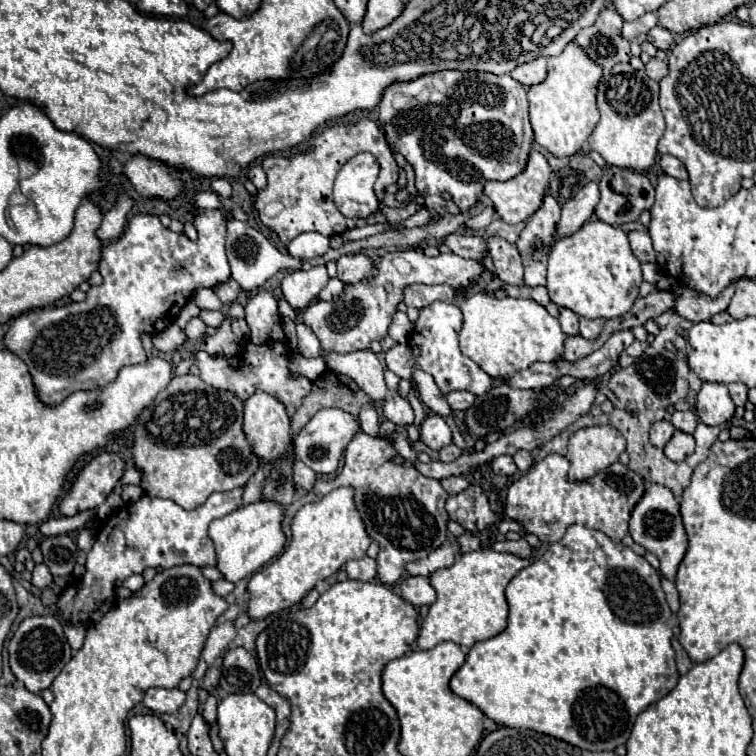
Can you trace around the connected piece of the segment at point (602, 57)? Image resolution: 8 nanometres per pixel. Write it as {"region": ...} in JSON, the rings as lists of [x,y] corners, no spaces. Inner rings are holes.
{"region":[[[608,6],[600,12],[594,26],[584,28],[576,36],[576,42],[594,62],[600,62],[604,70],[610,70],[614,64],[630,60],[630,42],[620,34],[622,24],[622,16],[614,6]]]}

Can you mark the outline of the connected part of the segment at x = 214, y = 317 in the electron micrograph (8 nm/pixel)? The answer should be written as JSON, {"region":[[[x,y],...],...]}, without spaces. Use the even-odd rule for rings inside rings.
{"region":[[[202,310],[200,312],[200,318],[202,318],[202,322],[206,324],[206,326],[214,326],[214,328],[218,328],[220,324],[222,324],[222,320],[224,320],[224,314],[222,312],[208,312],[208,310]]]}

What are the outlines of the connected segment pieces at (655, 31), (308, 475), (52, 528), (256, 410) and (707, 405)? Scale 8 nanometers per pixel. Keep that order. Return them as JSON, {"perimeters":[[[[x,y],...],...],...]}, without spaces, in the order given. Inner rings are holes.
{"perimeters":[[[[654,26],[648,32],[648,42],[652,42],[660,50],[670,50],[670,46],[674,44],[674,34],[670,30],[666,30],[664,26]]],[[[296,460],[296,462],[294,462],[292,472],[294,472],[294,480],[296,480],[298,484],[302,484],[306,490],[310,490],[310,488],[314,486],[316,474],[314,474],[302,460]]],[[[94,510],[92,512],[80,512],[76,516],[49,518],[40,525],[39,530],[44,537],[66,534],[70,530],[86,526],[92,516],[94,516]]],[[[256,390],[244,406],[244,432],[262,462],[272,462],[290,444],[290,416],[272,394]]],[[[704,382],[702,390],[696,396],[698,418],[708,426],[722,426],[734,416],[734,402],[728,394],[726,384]]]]}

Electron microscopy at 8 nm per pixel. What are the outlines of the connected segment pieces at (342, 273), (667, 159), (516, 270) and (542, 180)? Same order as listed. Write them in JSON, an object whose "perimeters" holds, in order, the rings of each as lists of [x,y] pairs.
{"perimeters":[[[[364,252],[346,254],[338,260],[338,278],[346,284],[356,284],[356,282],[376,276],[376,274],[378,274],[376,262],[370,256],[366,256]]],[[[670,154],[660,156],[660,166],[662,166],[662,170],[664,170],[668,176],[678,178],[678,180],[688,180],[686,166],[684,166],[676,156],[670,156]]],[[[490,236],[486,240],[486,244],[488,244],[488,254],[494,260],[496,274],[506,284],[522,286],[524,270],[522,270],[522,262],[520,262],[520,254],[518,254],[516,246],[500,236]]],[[[532,152],[530,158],[528,158],[528,166],[526,166],[524,174],[518,174],[516,178],[512,178],[508,182],[488,182],[486,196],[494,202],[496,214],[502,220],[506,220],[510,224],[524,222],[524,220],[528,220],[542,206],[542,200],[544,200],[546,190],[548,190],[550,174],[552,174],[552,168],[550,168],[548,160],[540,152]]]]}

